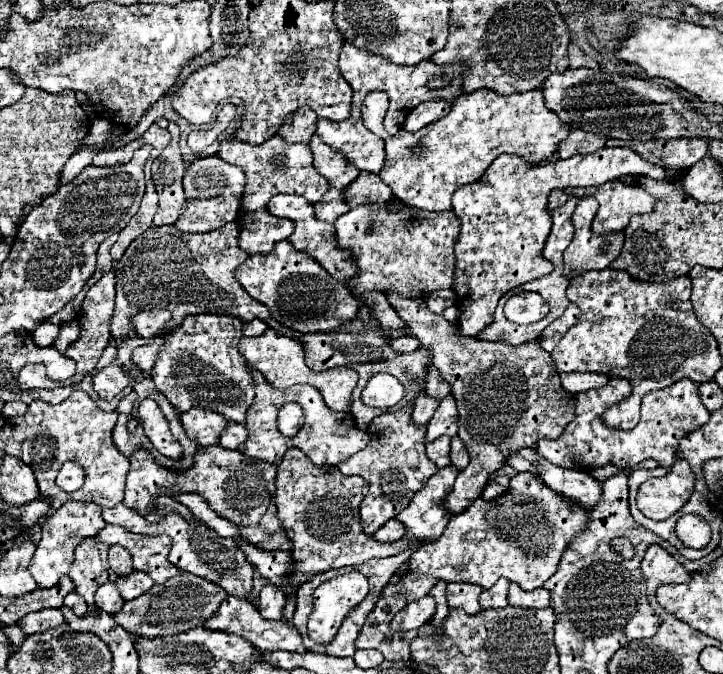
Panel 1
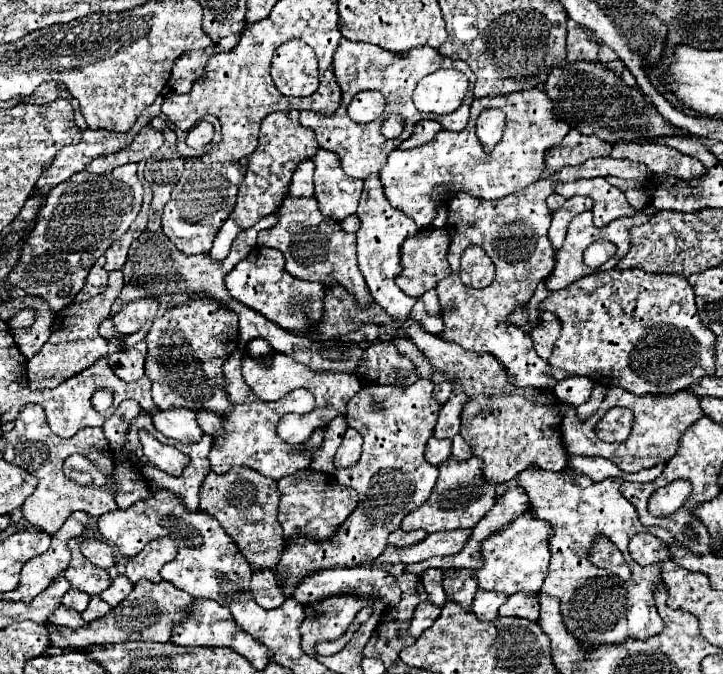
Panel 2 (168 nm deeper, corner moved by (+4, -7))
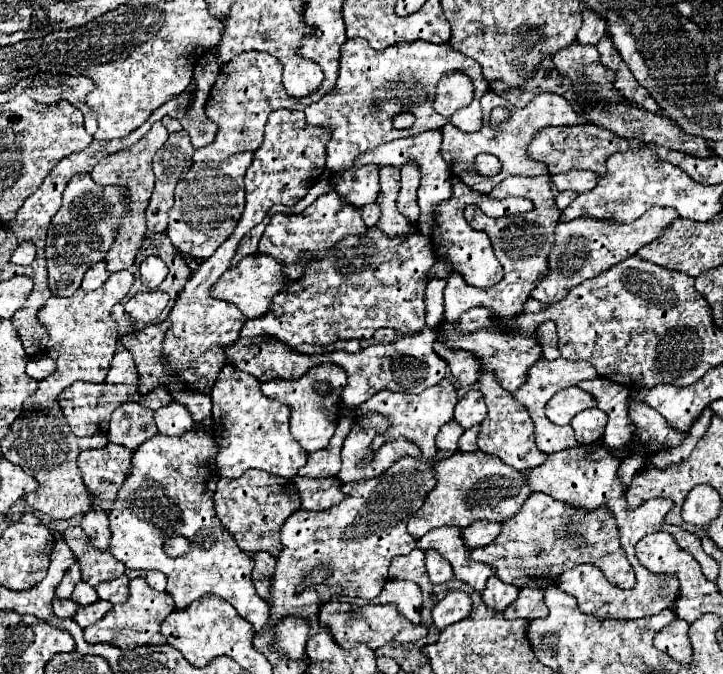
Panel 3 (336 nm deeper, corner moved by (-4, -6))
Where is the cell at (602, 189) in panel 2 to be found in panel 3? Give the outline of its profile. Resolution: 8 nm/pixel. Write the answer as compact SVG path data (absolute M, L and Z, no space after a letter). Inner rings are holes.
M566 171L560 175L552 175L552 185L558 191L576 191L576 193L586 193L588 187L596 187L598 177L588 171Z

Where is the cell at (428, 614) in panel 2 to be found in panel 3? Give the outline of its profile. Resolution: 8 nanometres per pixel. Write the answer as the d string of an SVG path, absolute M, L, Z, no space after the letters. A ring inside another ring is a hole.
M450 589L442 601L438 601L432 609L432 619L438 629L444 629L452 623L458 623L468 617L472 609L472 599L464 591Z

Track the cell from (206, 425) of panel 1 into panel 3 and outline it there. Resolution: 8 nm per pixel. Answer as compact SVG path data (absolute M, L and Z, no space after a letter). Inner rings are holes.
M176 401L154 411L154 421L156 421L158 433L162 433L162 435L182 435L188 429L192 429L192 425L196 425L192 421L188 409L184 409L184 405L180 405Z

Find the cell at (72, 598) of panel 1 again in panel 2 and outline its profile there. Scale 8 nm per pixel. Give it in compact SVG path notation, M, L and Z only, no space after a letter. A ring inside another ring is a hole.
M70 588L70 590L64 594L64 598L62 598L62 604L64 604L66 608L76 610L76 612L84 612L86 606L88 606L88 602L90 602L90 596L80 594L80 592L74 590L74 588Z

